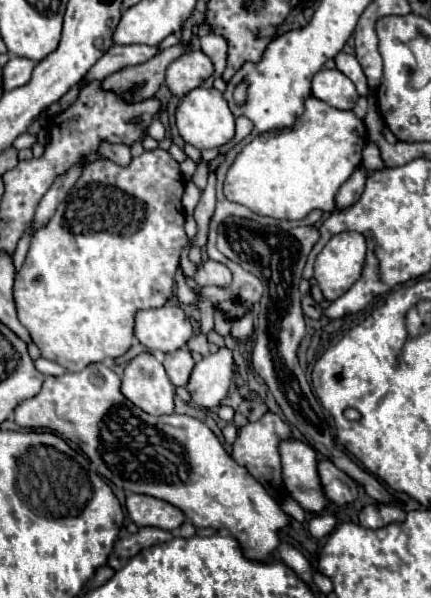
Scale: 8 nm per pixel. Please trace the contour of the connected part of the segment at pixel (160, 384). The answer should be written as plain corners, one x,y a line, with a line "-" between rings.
141,353
127,363
121,393
149,415
173,413
175,387
151,353

